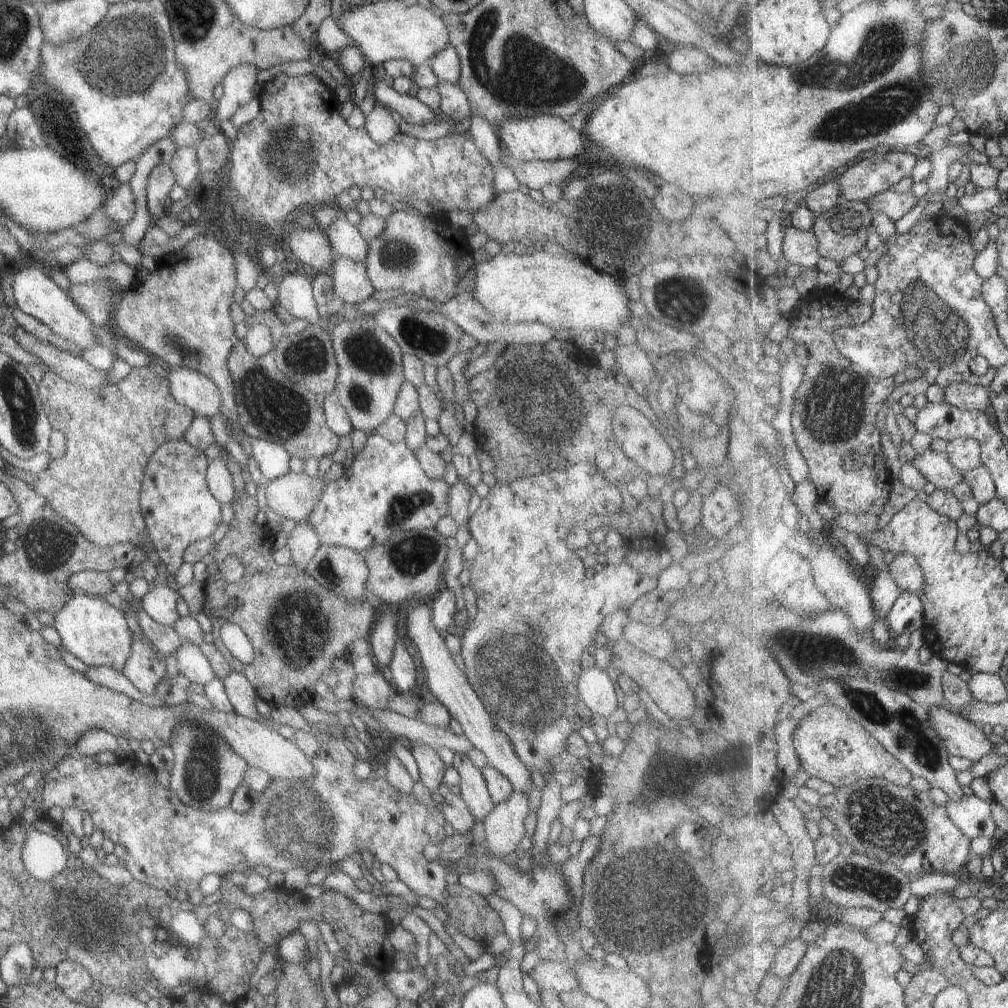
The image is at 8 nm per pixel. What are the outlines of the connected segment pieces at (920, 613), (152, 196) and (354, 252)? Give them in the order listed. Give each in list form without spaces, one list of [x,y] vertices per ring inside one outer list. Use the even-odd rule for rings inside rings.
[[[909,591],[901,593],[893,608],[885,617],[887,628],[895,634],[915,632],[924,626],[924,606],[920,594]]]
[[[167,161],[154,166],[149,172],[145,185],[145,204],[151,220],[150,225],[155,225],[155,220],[167,214],[163,200],[175,183]]]
[[[342,214],[325,229],[330,249],[334,257],[347,257],[363,261],[367,243],[356,229]]]

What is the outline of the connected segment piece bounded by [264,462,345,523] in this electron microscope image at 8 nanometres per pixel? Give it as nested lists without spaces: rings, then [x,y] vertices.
[[[333,463],[323,475],[307,476],[303,471],[287,472],[273,480],[266,481],[264,487],[266,506],[283,519],[298,523],[305,521],[313,510],[323,487],[342,475],[345,467]]]

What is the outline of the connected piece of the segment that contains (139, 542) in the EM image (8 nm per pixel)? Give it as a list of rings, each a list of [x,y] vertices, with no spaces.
[[[131,367],[125,378],[116,383],[103,383],[88,389],[59,378],[53,371],[45,370],[38,386],[38,395],[45,416],[52,429],[63,433],[64,453],[38,473],[29,486],[42,496],[49,508],[72,524],[87,542],[95,546],[113,546],[129,543],[135,546],[140,558],[145,558],[140,547],[144,544],[146,528],[138,498],[144,466],[149,455],[167,441],[182,438],[194,419],[194,412],[180,405],[170,394],[168,380],[147,367]]]

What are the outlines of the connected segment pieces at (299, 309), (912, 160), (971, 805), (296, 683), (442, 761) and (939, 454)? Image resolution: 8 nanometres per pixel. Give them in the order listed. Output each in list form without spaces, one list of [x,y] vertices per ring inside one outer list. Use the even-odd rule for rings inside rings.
[[[285,270],[276,291],[280,306],[294,319],[303,319],[312,325],[319,323],[321,318],[314,303],[310,281],[310,275]]]
[[[890,150],[856,162],[838,179],[843,200],[866,201],[914,173],[917,161],[914,155]]]
[[[973,794],[962,801],[948,799],[945,807],[953,822],[970,839],[999,835],[997,823],[991,816],[991,801]]]
[[[229,457],[226,460],[227,470],[232,478],[234,495],[231,499],[233,517],[228,523],[226,534],[209,549],[201,561],[207,562],[207,578],[203,586],[205,601],[201,612],[207,616],[212,624],[210,633],[213,636],[215,648],[223,655],[230,666],[230,670],[242,674],[253,687],[257,698],[260,698],[272,708],[276,706],[290,706],[297,708],[305,704],[313,694],[314,683],[326,668],[331,668],[333,660],[341,656],[345,657],[346,646],[355,639],[367,639],[369,631],[374,623],[375,610],[367,601],[348,603],[345,599],[337,596],[334,592],[317,584],[305,571],[299,570],[295,565],[278,565],[272,558],[271,553],[274,533],[267,527],[257,525],[253,519],[257,514],[255,498],[247,495],[243,489],[243,477],[240,464]],[[235,555],[244,568],[244,573],[238,581],[226,583],[218,575],[216,562],[221,562],[226,556]],[[225,623],[235,623],[245,633],[251,643],[254,657],[251,662],[242,663],[235,660],[219,638],[219,629]]]
[[[412,744],[410,753],[416,762],[419,781],[430,793],[437,792],[443,772],[447,767],[447,760],[431,747],[423,744]]]
[[[929,449],[918,455],[913,464],[939,489],[953,490],[964,479],[964,474],[955,468],[945,451]]]

